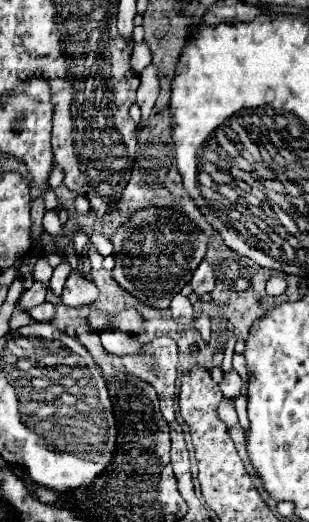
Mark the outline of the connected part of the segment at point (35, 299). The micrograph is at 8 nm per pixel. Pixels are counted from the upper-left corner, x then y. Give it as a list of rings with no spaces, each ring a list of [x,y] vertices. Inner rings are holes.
[[[34,283],[30,289],[26,289],[20,299],[16,301],[16,309],[18,311],[30,311],[34,307],[38,307],[42,301],[44,301],[44,295],[46,295],[46,285],[42,283]]]

